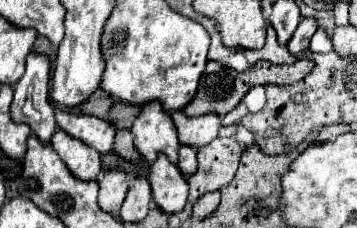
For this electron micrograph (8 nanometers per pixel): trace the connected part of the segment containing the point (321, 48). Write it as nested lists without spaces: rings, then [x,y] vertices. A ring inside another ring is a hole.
[[[319,27],[319,31],[313,35],[313,41],[309,45],[311,51],[317,51],[317,53],[327,53],[333,49],[333,43],[331,43],[331,37],[327,35],[325,27]]]

